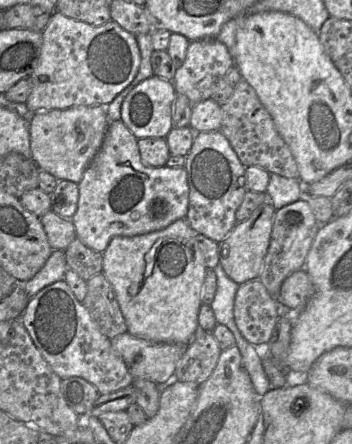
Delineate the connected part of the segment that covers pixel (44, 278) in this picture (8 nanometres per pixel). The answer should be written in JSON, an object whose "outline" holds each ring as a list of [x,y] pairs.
{"outline":[[[53,250],[44,266],[30,280],[22,284],[23,290],[31,298],[48,285],[63,280],[68,269],[66,256],[62,250]]]}

